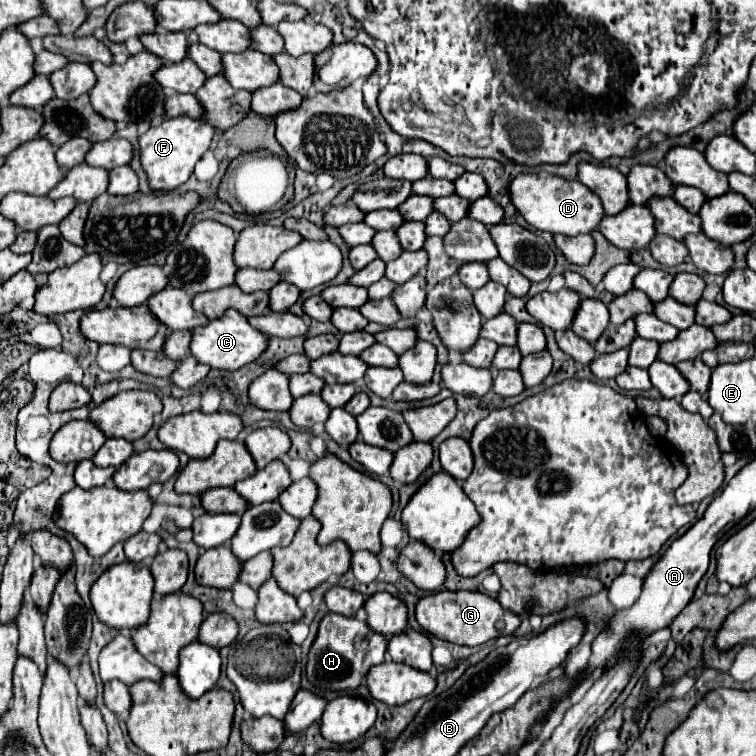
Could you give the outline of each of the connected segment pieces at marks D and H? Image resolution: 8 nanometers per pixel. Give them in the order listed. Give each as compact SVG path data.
M538 171L538 173L518 173L516 179L510 181L508 185L508 195L512 197L512 205L516 211L536 229L548 231L548 233L562 233L568 237L580 235L580 233L590 233L592 229L598 227L600 219L604 217L604 209L600 205L600 197L592 193L584 183L580 181L570 181L558 175L552 175L548 171Z
M326 613L324 619L320 621L318 637L308 653L308 663L306 663L306 675L310 683L314 685L316 691L342 691L342 689L356 689L358 683L368 675L368 669L374 665L380 665L384 661L388 649L388 637L372 631L366 621L358 621L356 617L344 617L336 613Z

